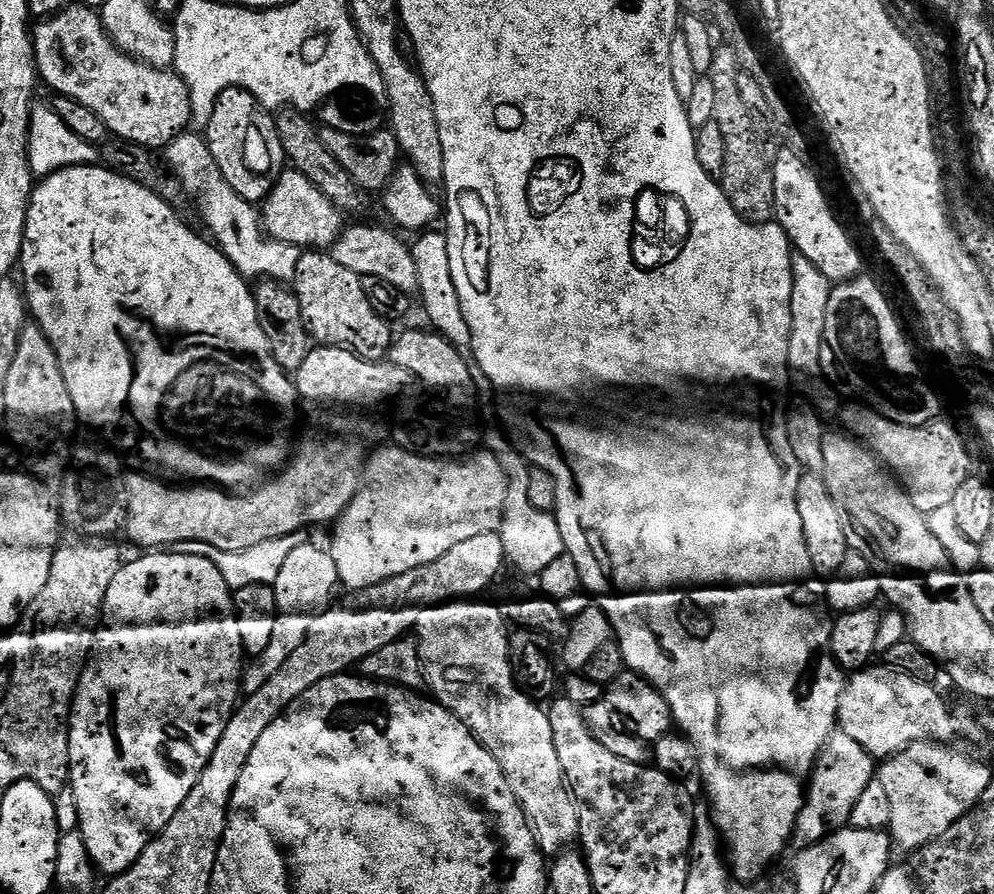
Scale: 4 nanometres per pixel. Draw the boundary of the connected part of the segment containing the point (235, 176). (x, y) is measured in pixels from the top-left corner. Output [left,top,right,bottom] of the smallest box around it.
[206,86,286,201]

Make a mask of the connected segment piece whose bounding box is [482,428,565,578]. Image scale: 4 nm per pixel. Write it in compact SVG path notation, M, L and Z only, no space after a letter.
M496 428L490 429L485 436L484 433L482 436L483 443L484 440L488 443L485 444L487 451L492 452L494 458L498 458L502 470L508 475L508 497L504 507L504 520L501 522L499 530L504 543L504 559L509 565L513 564L518 571L536 578L539 577L542 570L546 570L546 566L550 566L550 562L554 562L554 558L565 555L562 530L553 513L538 510L538 506L534 506L534 502L530 502L528 493L529 461L523 451L507 435L505 436Z

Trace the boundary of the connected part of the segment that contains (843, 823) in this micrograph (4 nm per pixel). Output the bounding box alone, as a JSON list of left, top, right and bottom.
[793,734,876,851]

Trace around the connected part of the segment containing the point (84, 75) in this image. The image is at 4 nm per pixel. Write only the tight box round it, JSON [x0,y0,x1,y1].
[32,2,192,146]

